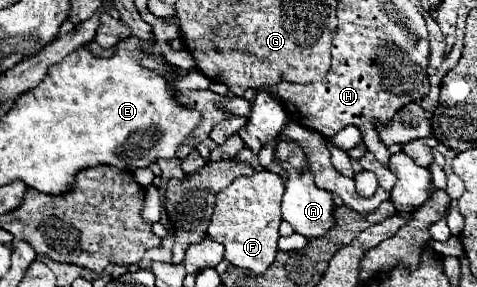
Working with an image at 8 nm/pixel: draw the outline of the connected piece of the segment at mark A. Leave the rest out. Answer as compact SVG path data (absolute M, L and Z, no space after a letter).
M280 140L274 146L274 162L278 162L288 176L286 192L282 198L282 218L294 228L294 232L298 232L310 240L328 234L332 230L332 226L336 224L336 216L334 216L336 206L332 200L332 194L316 186L302 146L296 140Z

